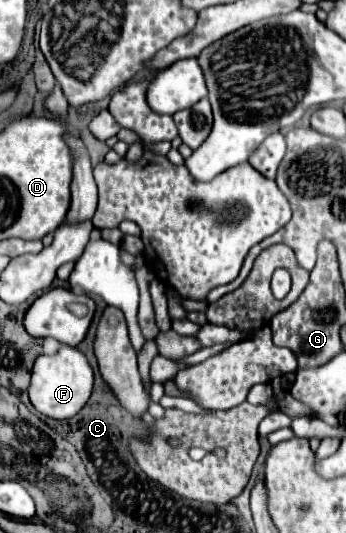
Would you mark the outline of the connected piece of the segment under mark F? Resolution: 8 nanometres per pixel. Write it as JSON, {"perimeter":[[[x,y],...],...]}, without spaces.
{"perimeter":[[[61,345],[61,349],[55,355],[39,355],[33,373],[31,373],[31,387],[29,387],[29,399],[33,407],[51,417],[51,419],[71,419],[81,411],[81,407],[87,403],[93,389],[93,369],[87,361],[87,357],[69,345]]]}

